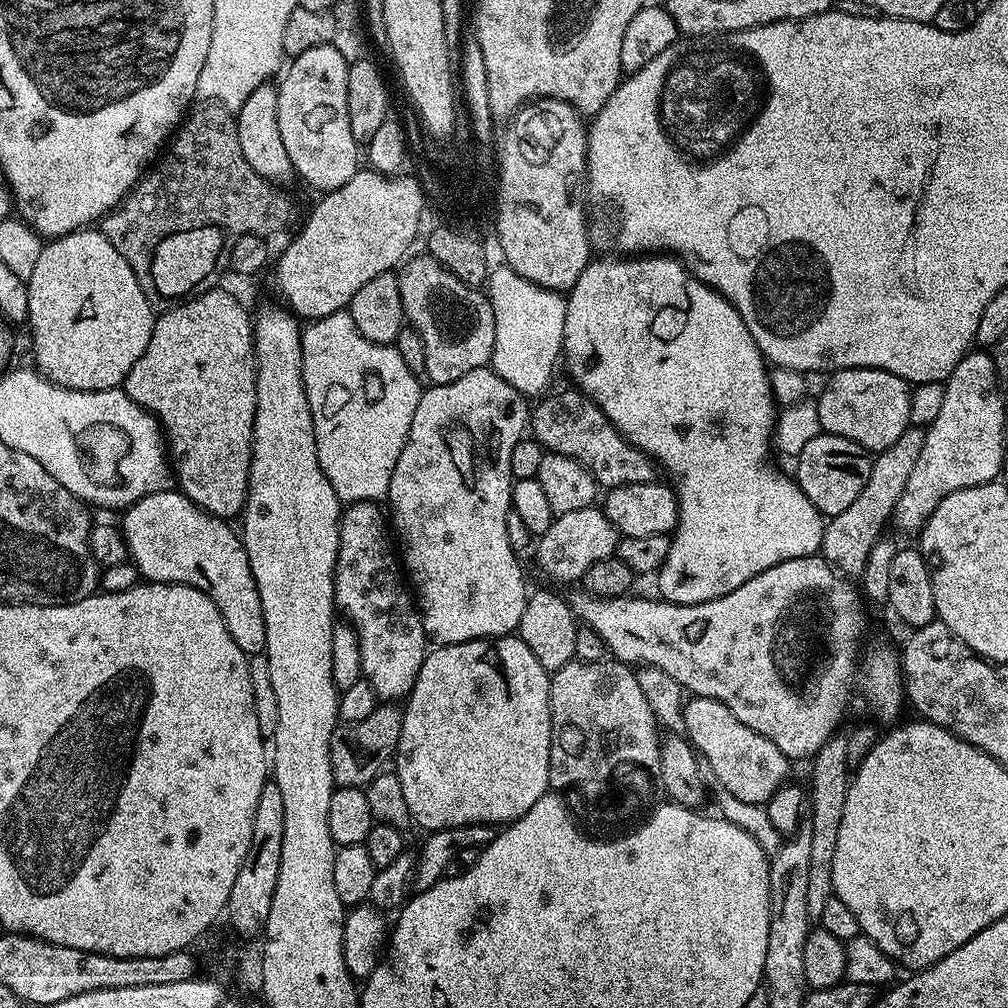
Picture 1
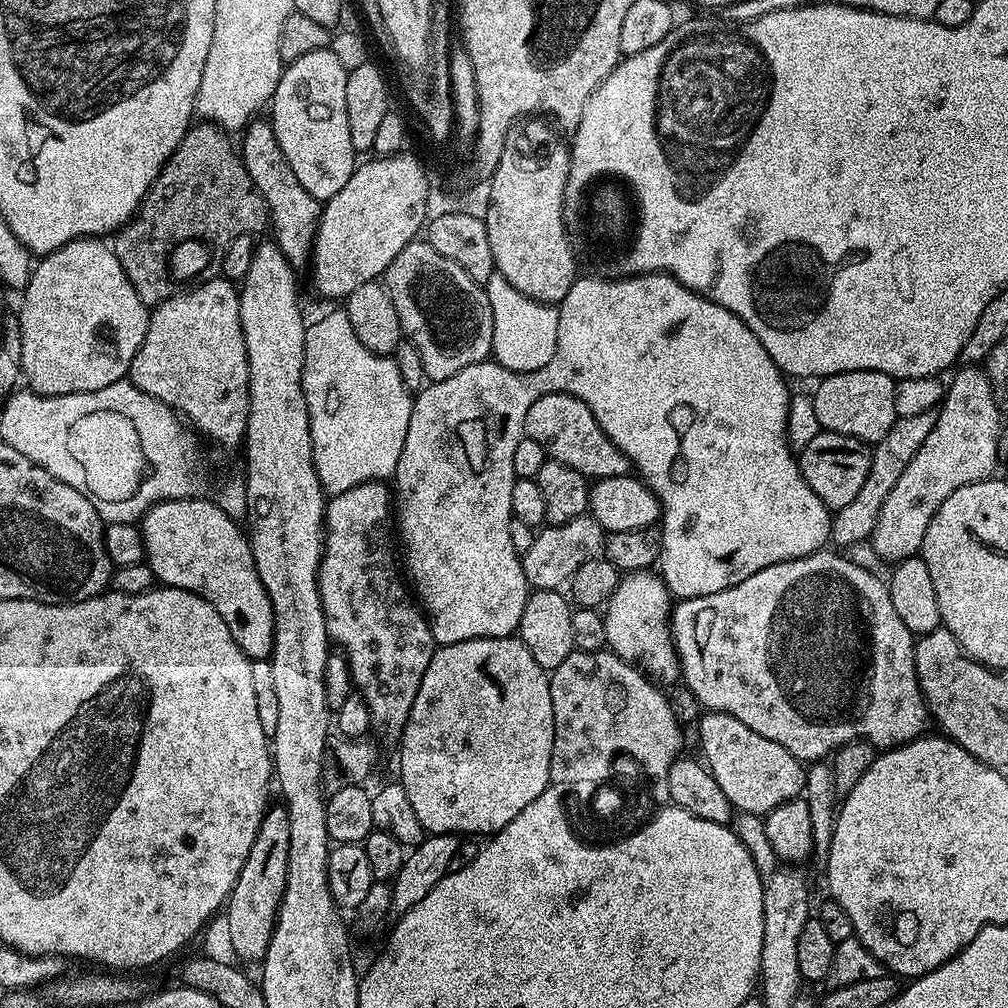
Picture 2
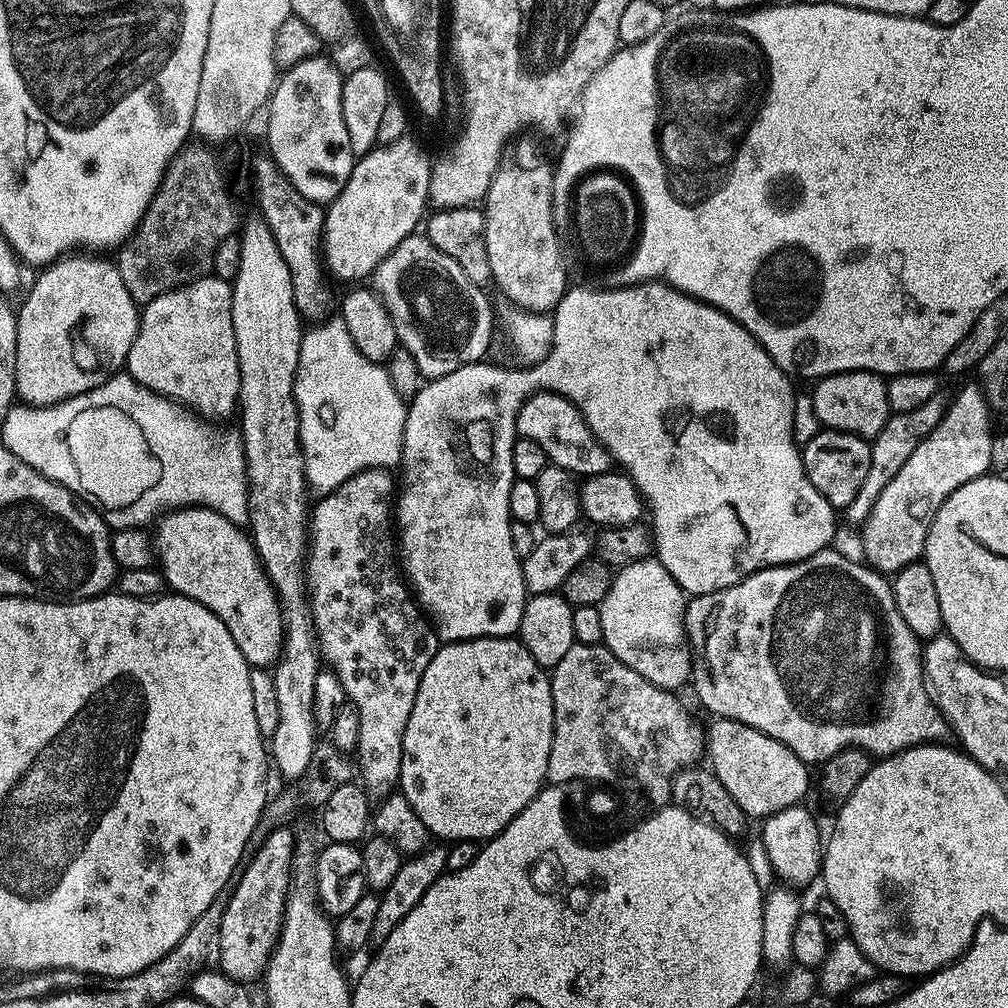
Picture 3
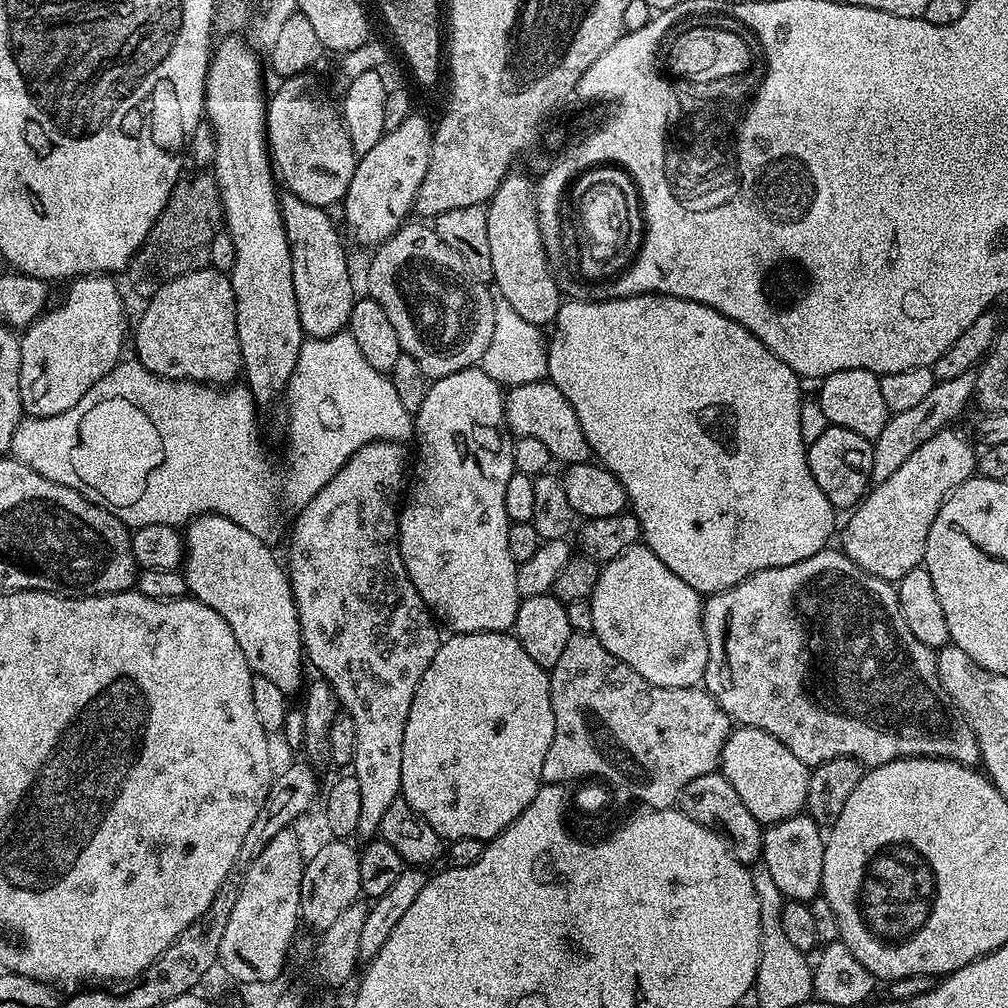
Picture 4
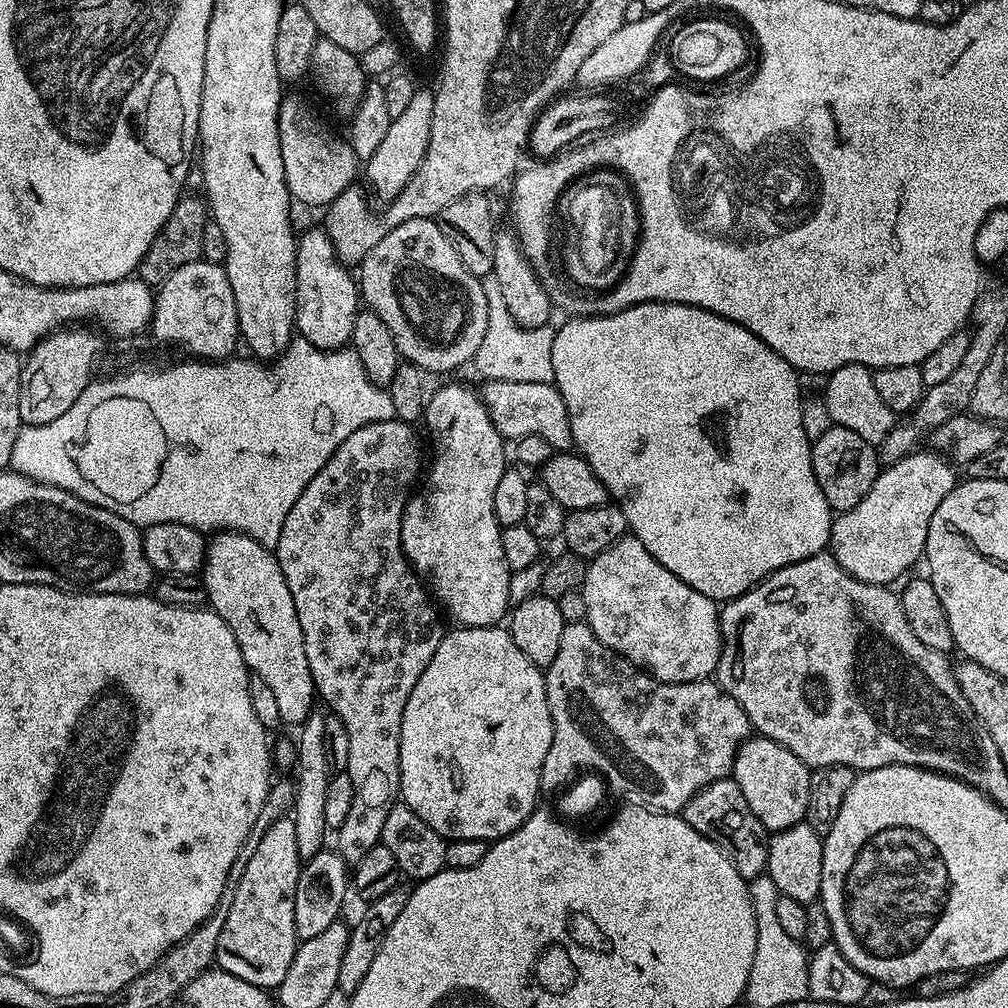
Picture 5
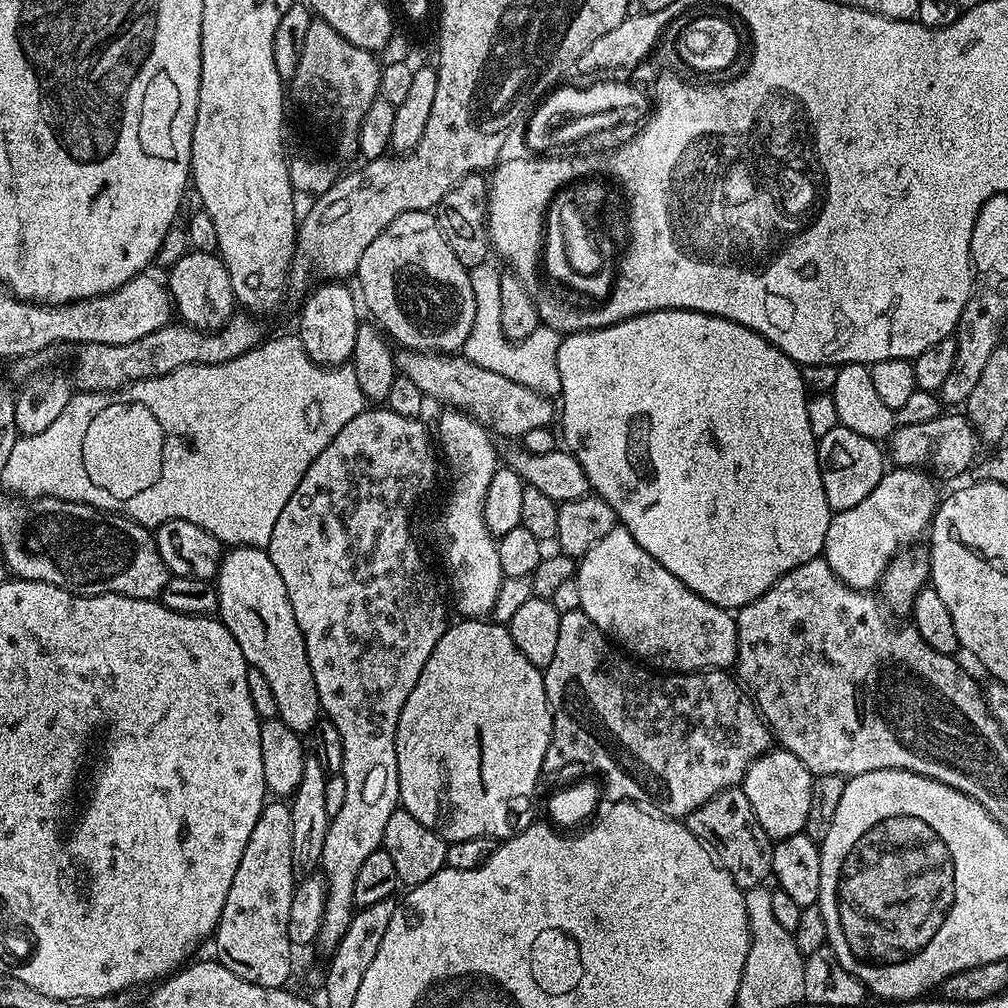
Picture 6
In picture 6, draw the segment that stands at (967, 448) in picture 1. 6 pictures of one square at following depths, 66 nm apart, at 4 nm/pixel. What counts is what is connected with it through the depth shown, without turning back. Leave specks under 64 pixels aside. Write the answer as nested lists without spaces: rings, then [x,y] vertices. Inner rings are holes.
[[[896,466],[885,471],[878,486],[874,486],[874,490],[870,490],[870,494],[866,494],[866,498],[862,498],[858,506],[850,506],[850,510],[832,513],[830,526],[826,526],[826,542],[822,558],[828,563],[832,573],[847,588],[855,588],[857,592],[875,589],[879,585],[886,566],[890,566],[897,552],[919,541],[916,539],[920,535],[923,537],[929,531],[932,515],[936,513],[936,506],[942,499],[941,493],[936,493],[935,483],[937,484],[937,481],[927,471]]]

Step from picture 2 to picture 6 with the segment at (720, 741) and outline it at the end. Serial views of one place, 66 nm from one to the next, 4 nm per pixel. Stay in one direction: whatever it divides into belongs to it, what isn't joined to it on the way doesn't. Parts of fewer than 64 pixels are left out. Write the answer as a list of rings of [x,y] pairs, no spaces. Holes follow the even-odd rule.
[[[769,750],[758,757],[746,770],[743,790],[754,806],[754,818],[773,842],[799,836],[810,814],[810,790],[813,772],[794,754],[783,750]]]

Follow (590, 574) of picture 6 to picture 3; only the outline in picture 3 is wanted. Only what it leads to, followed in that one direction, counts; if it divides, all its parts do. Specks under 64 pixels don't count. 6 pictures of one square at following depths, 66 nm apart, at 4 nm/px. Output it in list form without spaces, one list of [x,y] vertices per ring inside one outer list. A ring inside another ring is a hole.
[[[645,558],[642,560],[635,560],[630,562],[625,568],[619,569],[613,575],[612,585],[610,586],[606,598],[598,605],[600,613],[602,614],[602,642],[604,646],[611,650],[616,658],[618,658],[624,665],[630,666],[635,673],[638,673],[642,678],[646,678],[652,685],[658,686],[660,689],[666,689],[668,691],[677,691],[679,687],[684,683],[686,684],[691,679],[692,669],[694,667],[694,654],[691,650],[690,643],[688,641],[688,631],[684,627],[684,613],[686,611],[686,593],[678,586],[678,582],[671,574],[666,570],[666,566],[662,566],[659,559]]]

